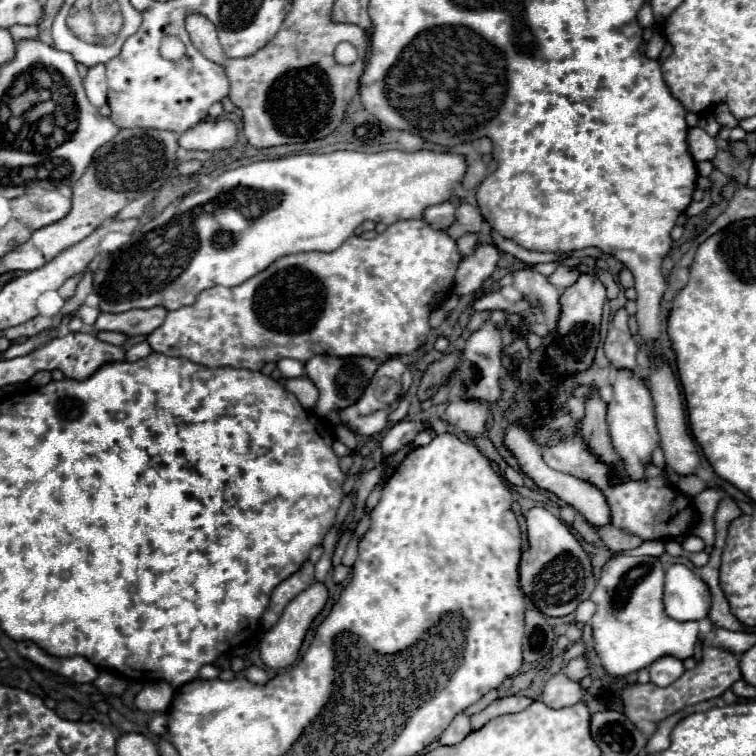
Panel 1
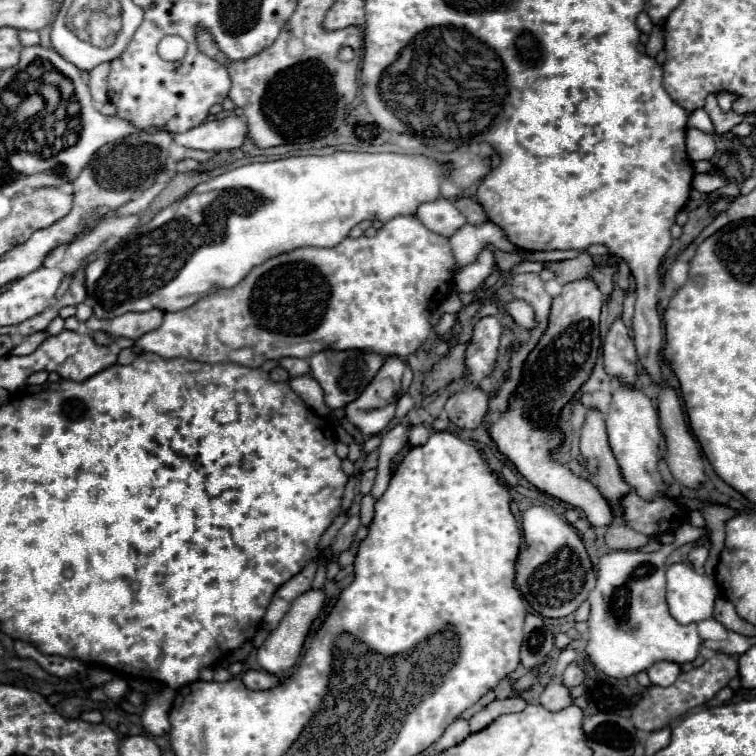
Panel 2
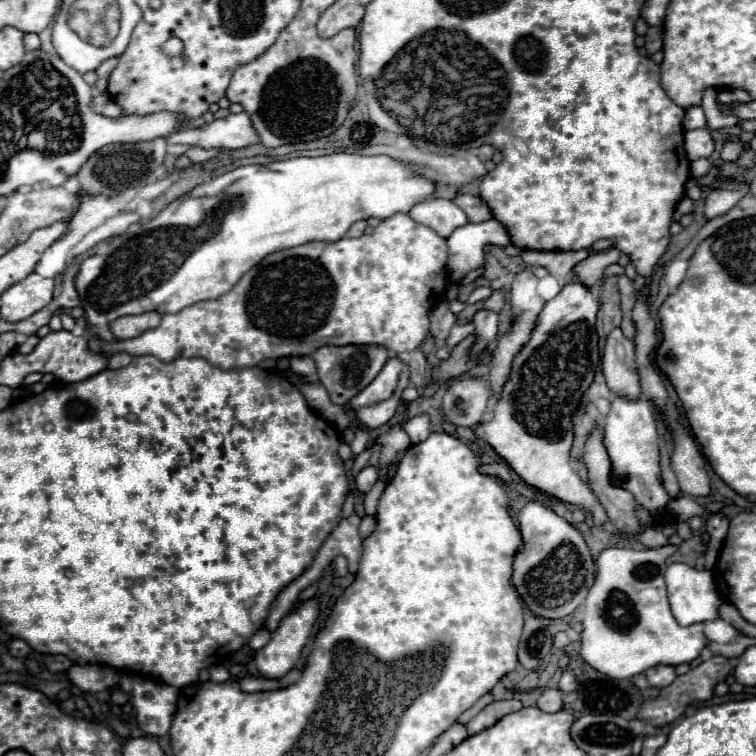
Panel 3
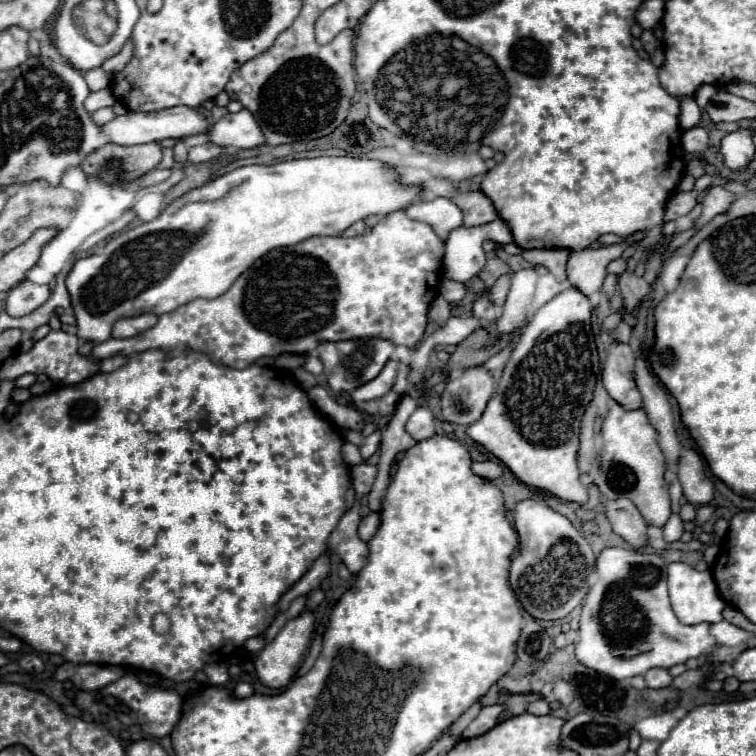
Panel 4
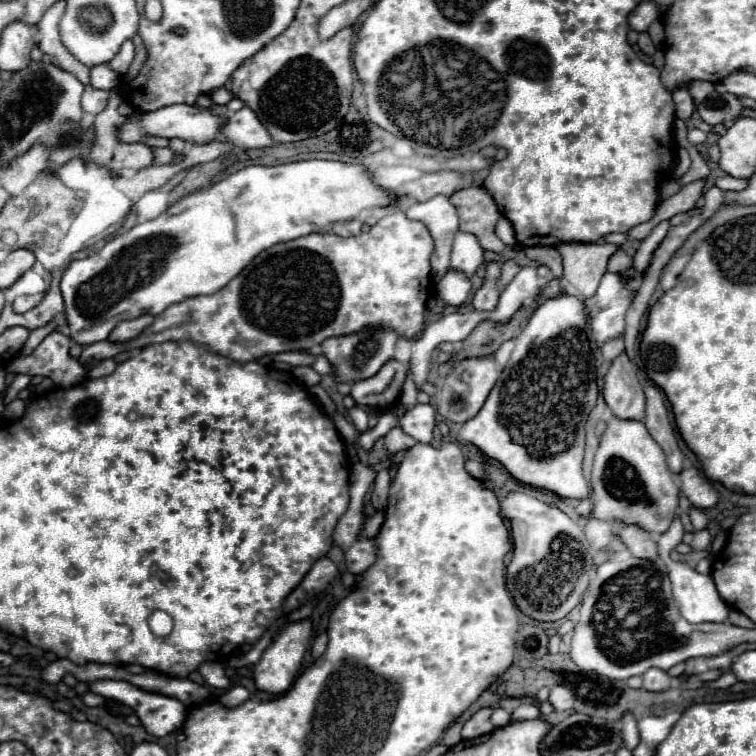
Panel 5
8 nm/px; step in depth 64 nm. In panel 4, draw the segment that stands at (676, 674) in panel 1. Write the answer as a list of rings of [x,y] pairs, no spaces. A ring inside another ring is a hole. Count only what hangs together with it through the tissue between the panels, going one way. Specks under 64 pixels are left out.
[[[652,668],[644,674],[648,688],[666,688],[672,682],[672,676],[666,668]]]

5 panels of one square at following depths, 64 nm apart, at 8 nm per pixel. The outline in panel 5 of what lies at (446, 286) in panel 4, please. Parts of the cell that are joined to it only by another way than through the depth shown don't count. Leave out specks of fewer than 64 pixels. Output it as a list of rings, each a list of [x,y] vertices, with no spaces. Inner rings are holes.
[[[448,272],[438,282],[436,290],[438,290],[438,296],[448,306],[462,306],[470,294],[470,280],[466,276],[460,276],[460,272]]]

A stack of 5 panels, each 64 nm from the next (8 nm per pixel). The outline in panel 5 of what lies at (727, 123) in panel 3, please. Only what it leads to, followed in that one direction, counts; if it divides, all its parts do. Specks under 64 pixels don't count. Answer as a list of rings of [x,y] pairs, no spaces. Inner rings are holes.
[[[692,82],[692,84],[688,86],[688,92],[692,94],[694,102],[698,102],[698,104],[700,104],[712,90],[714,90],[714,84],[712,84],[712,82]]]

